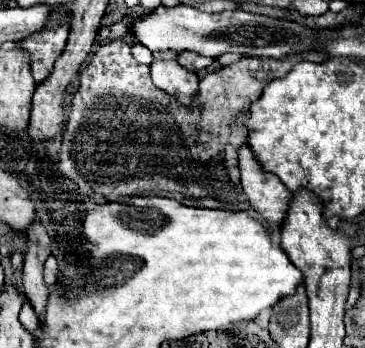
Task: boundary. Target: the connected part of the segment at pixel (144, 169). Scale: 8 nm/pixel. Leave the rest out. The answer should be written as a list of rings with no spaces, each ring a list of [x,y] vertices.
[[[114,40],[114,42],[108,42],[108,44],[100,44],[96,48],[96,52],[92,54],[90,58],[90,64],[80,72],[80,88],[78,92],[74,94],[72,98],[72,108],[70,108],[70,114],[68,114],[68,128],[64,128],[64,134],[62,134],[62,148],[60,148],[60,160],[58,160],[58,168],[60,172],[70,178],[78,188],[80,192],[88,194],[88,196],[94,196],[94,194],[100,194],[104,196],[106,200],[120,200],[122,196],[138,196],[138,194],[144,194],[146,190],[166,190],[166,192],[182,192],[182,194],[188,194],[190,192],[190,198],[204,198],[204,196],[216,196],[218,200],[224,198],[226,194],[226,200],[232,200],[236,198],[238,202],[244,200],[244,192],[242,192],[242,186],[240,186],[240,172],[238,172],[238,148],[246,142],[246,128],[240,126],[240,124],[230,124],[232,118],[240,116],[246,112],[246,108],[252,104],[252,100],[258,100],[264,86],[274,80],[276,76],[284,76],[294,64],[302,62],[302,60],[312,60],[316,64],[320,62],[326,62],[330,56],[324,52],[318,52],[318,50],[312,50],[310,54],[304,52],[304,54],[292,54],[292,56],[284,56],[284,58],[278,58],[278,60],[268,60],[268,58],[256,58],[256,56],[248,56],[248,58],[240,58],[238,62],[230,64],[230,66],[222,66],[220,70],[216,72],[210,72],[206,74],[202,80],[200,80],[200,92],[198,96],[194,98],[194,106],[204,106],[202,110],[198,108],[184,108],[176,98],[172,98],[170,94],[162,92],[160,88],[154,86],[152,78],[150,78],[150,68],[148,66],[142,66],[142,64],[136,64],[132,52],[130,52],[130,46],[120,42],[120,40]]]

